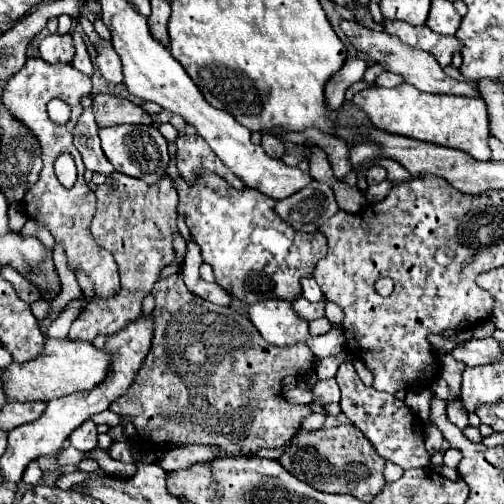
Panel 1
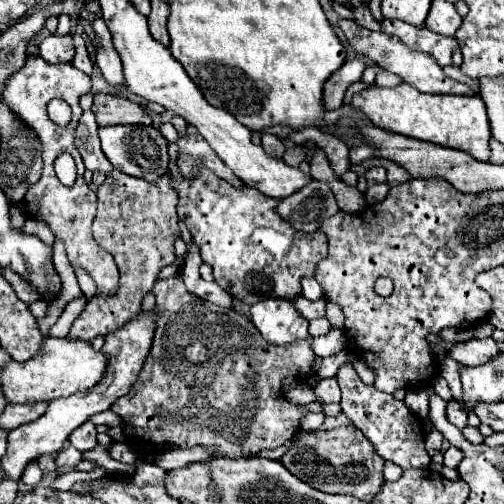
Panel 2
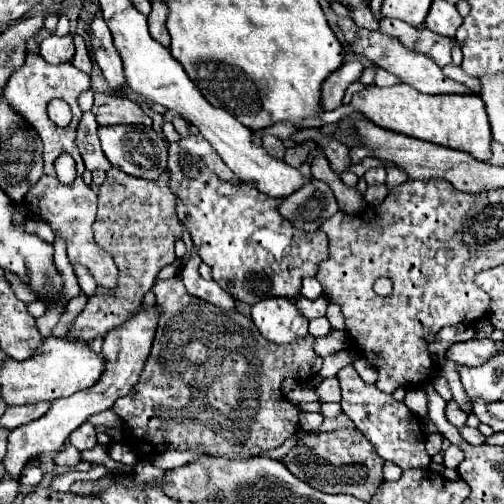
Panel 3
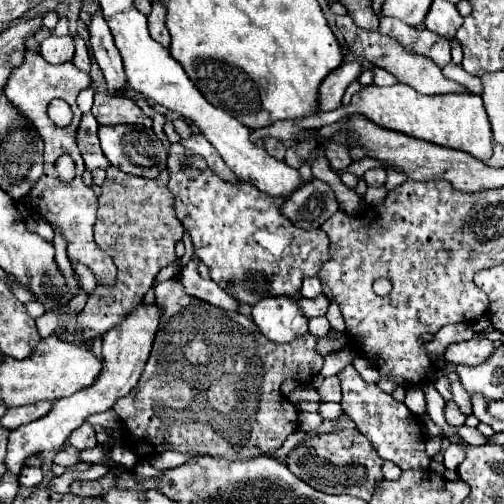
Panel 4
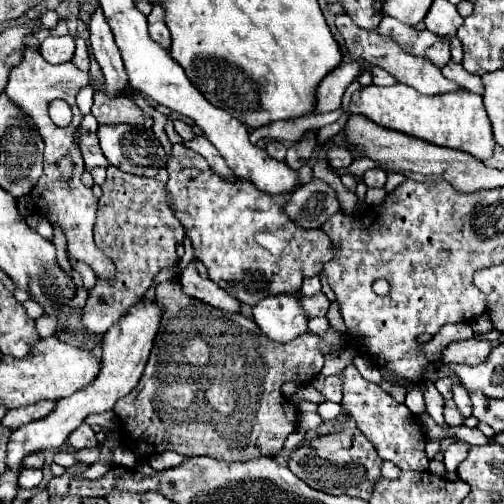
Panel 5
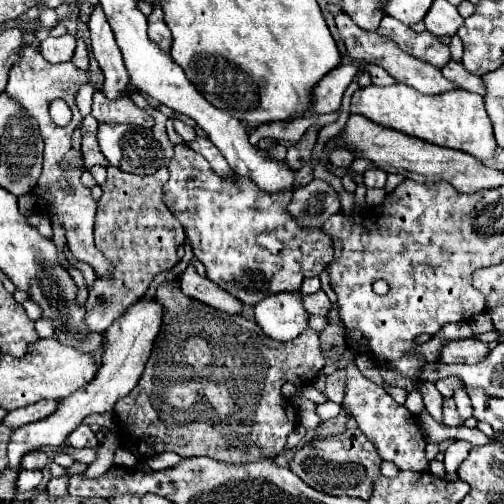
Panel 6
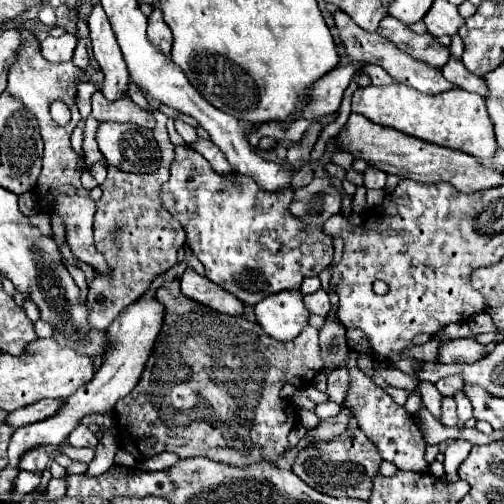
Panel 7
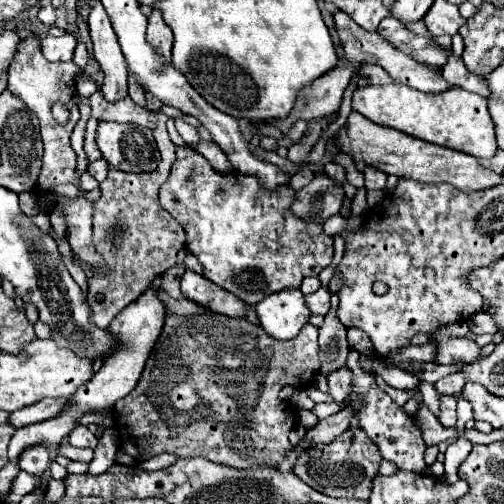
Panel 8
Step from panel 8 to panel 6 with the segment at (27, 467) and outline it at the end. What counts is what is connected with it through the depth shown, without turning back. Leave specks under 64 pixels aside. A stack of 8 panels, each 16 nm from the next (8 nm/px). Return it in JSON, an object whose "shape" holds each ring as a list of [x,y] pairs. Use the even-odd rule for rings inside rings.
{"shape":[[[32,450],[24,456],[24,460],[20,462],[22,470],[44,470],[48,464],[48,456],[46,450]]]}

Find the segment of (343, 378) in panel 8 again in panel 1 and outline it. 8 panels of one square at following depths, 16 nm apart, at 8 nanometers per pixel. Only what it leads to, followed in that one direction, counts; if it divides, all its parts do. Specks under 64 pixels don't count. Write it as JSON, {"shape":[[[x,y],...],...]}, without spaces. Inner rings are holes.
{"shape":[[[330,378],[330,380],[320,380],[320,382],[312,388],[312,392],[314,392],[314,402],[318,402],[318,404],[322,404],[322,406],[340,400],[340,388],[338,388],[338,384],[336,384],[334,378]]]}

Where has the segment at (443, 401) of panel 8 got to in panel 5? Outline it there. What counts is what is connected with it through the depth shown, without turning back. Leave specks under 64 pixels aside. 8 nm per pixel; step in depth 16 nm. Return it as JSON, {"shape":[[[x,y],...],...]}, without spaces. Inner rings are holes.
{"shape":[[[444,400],[444,420],[448,426],[462,426],[464,418],[460,416],[454,400]]]}

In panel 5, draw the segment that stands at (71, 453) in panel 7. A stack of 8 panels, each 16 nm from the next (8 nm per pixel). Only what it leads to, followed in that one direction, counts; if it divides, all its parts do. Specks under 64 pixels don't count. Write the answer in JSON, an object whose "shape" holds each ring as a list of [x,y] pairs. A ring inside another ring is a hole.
{"shape":[[[82,448],[82,450],[74,450],[74,458],[76,458],[78,462],[92,464],[94,460],[98,460],[98,448]]]}

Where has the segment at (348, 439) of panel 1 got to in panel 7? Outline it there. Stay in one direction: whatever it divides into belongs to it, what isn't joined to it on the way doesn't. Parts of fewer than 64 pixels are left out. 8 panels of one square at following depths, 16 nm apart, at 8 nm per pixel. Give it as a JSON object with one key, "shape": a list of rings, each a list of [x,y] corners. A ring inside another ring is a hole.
{"shape":[[[348,428],[340,438],[300,450],[296,462],[292,464],[292,472],[302,478],[310,488],[322,494],[336,498],[346,496],[368,500],[372,492],[372,480],[374,476],[378,476],[380,462],[382,458],[378,454],[378,448],[368,440],[368,436],[364,436],[360,428]]]}

